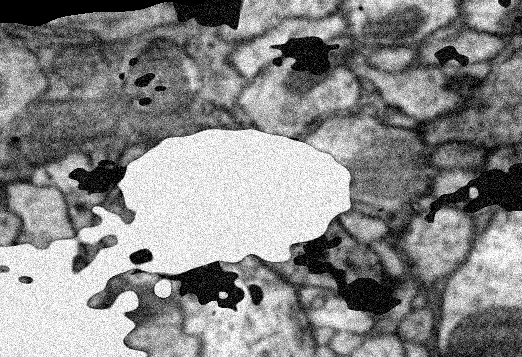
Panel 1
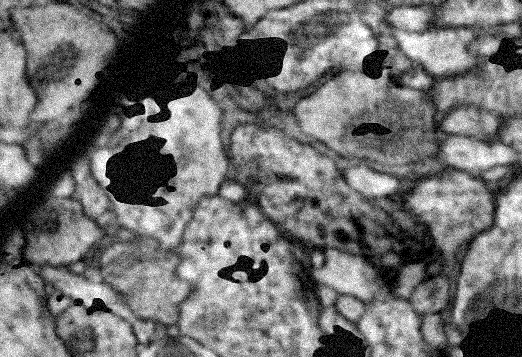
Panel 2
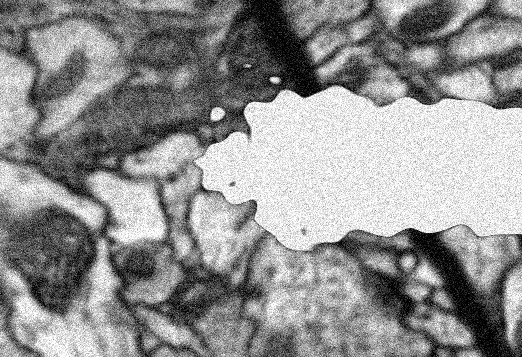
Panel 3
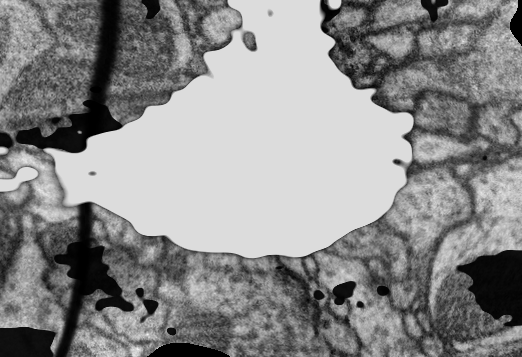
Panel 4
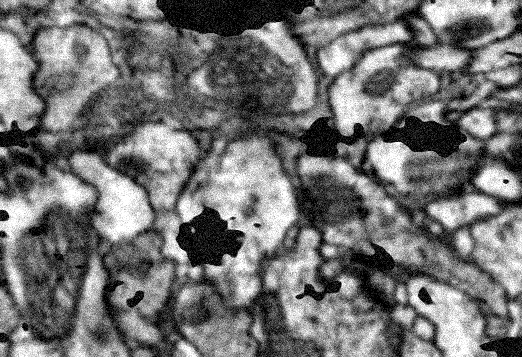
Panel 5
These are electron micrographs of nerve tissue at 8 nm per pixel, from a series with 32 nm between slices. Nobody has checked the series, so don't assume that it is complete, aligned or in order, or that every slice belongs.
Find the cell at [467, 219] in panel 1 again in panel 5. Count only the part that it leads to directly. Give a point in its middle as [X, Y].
[515, 251]

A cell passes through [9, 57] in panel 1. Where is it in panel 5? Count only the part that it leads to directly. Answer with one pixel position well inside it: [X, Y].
[76, 63]

